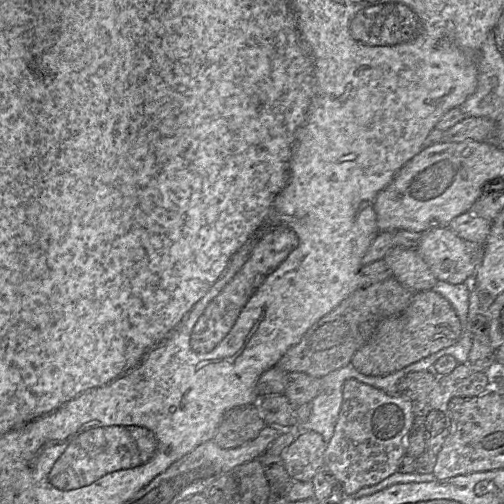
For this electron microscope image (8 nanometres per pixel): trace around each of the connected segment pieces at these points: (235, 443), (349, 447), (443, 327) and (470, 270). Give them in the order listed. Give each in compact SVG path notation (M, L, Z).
M257 404L227 410L211 441L221 449L234 449L258 436L266 426Z
M357 380L344 382L342 404L332 438L326 443L323 468L327 469L344 496L378 484L397 471L400 459L405 454L406 438L413 424L412 402L401 396L389 396Z
M433 290L416 292L403 313L378 324L369 340L355 352L350 364L366 376L388 375L454 345L461 333L461 322L446 299Z
M437 227L422 233L416 249L435 278L450 284L471 283L483 257L483 245L464 241L448 227Z

